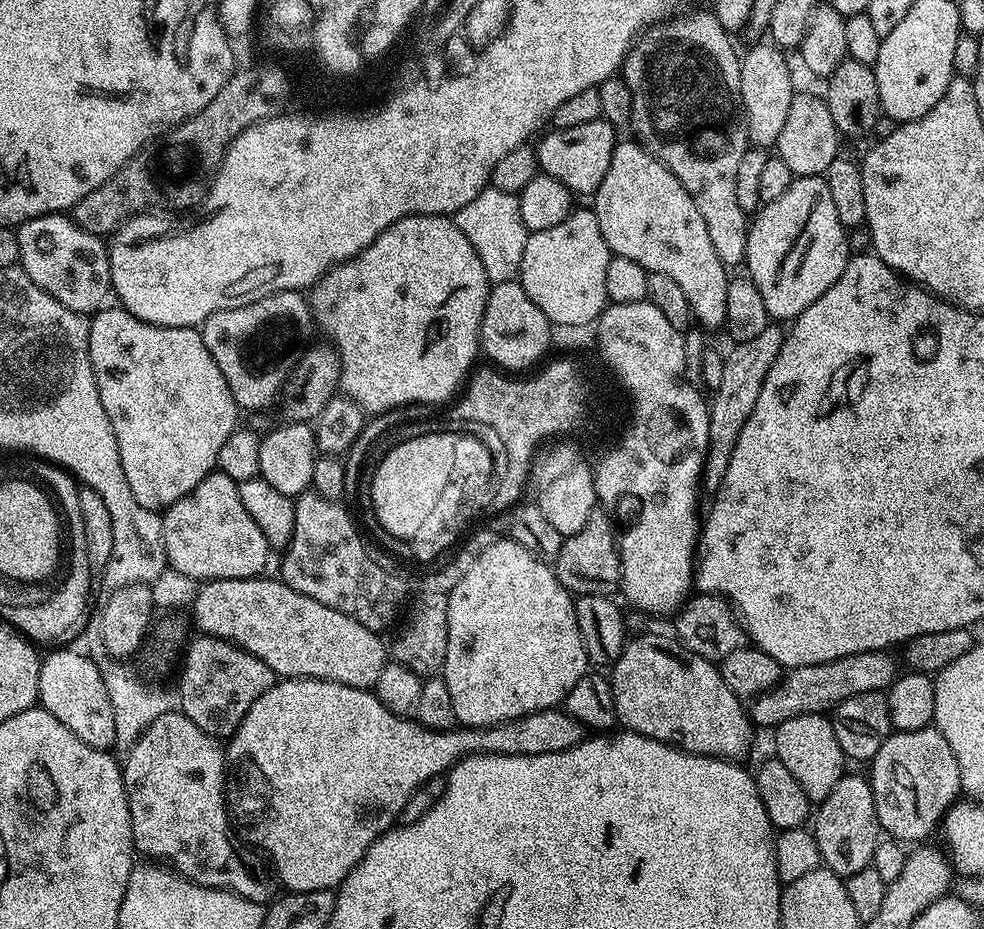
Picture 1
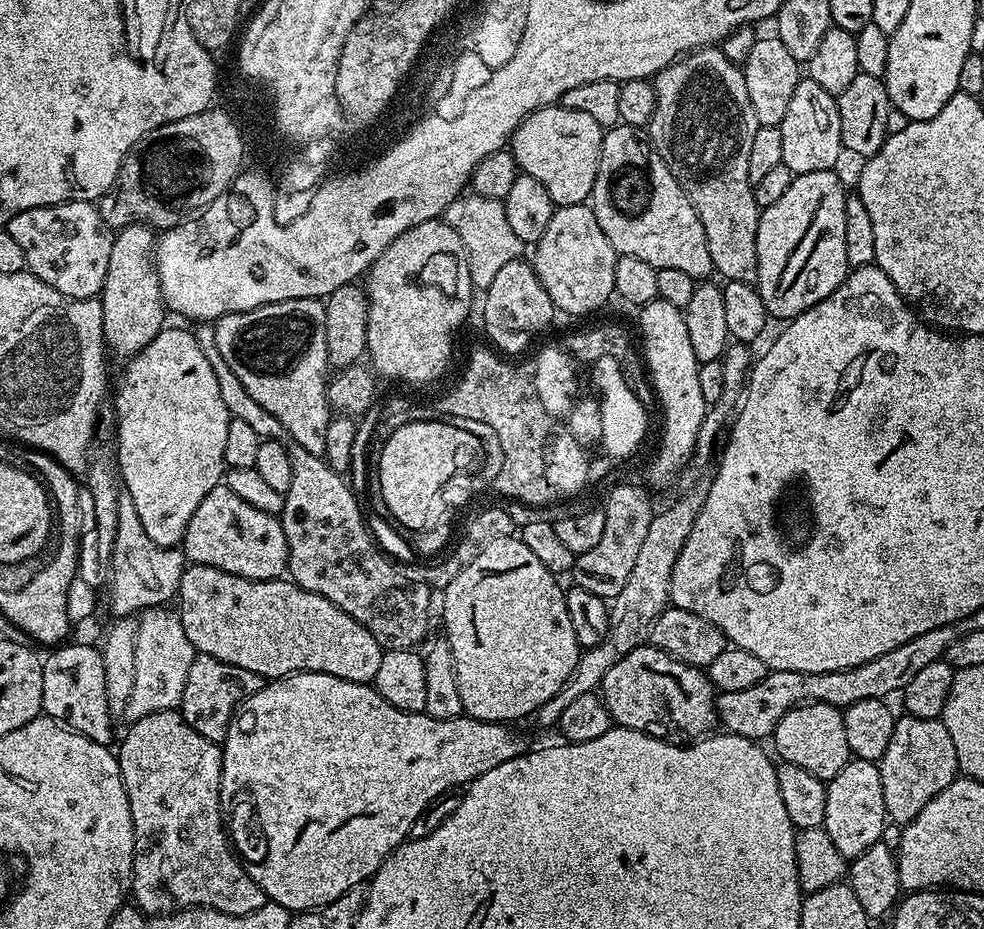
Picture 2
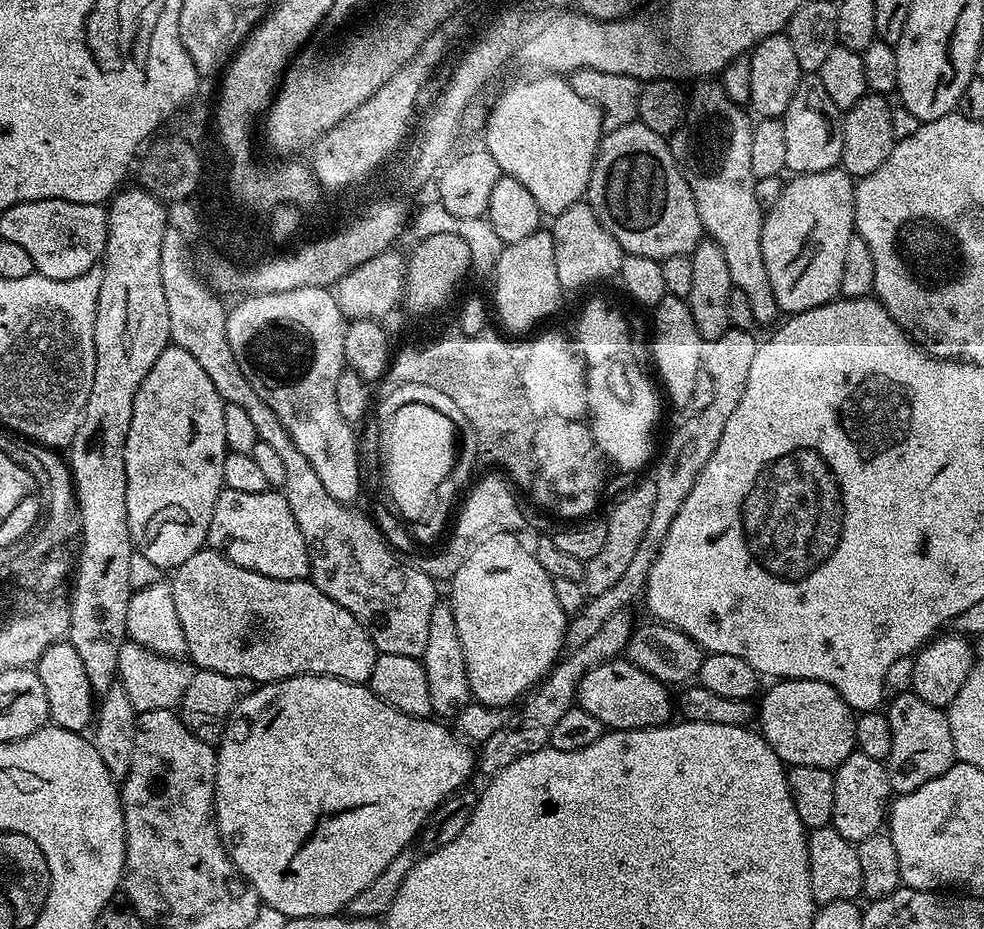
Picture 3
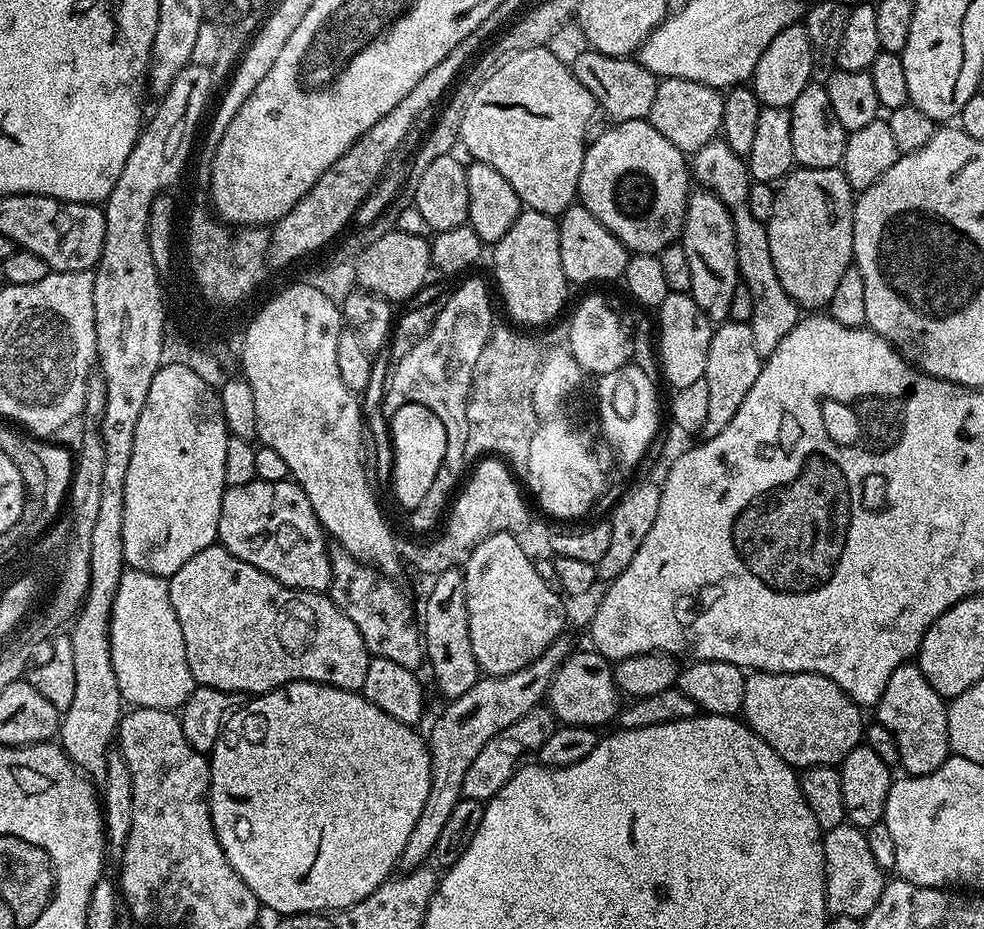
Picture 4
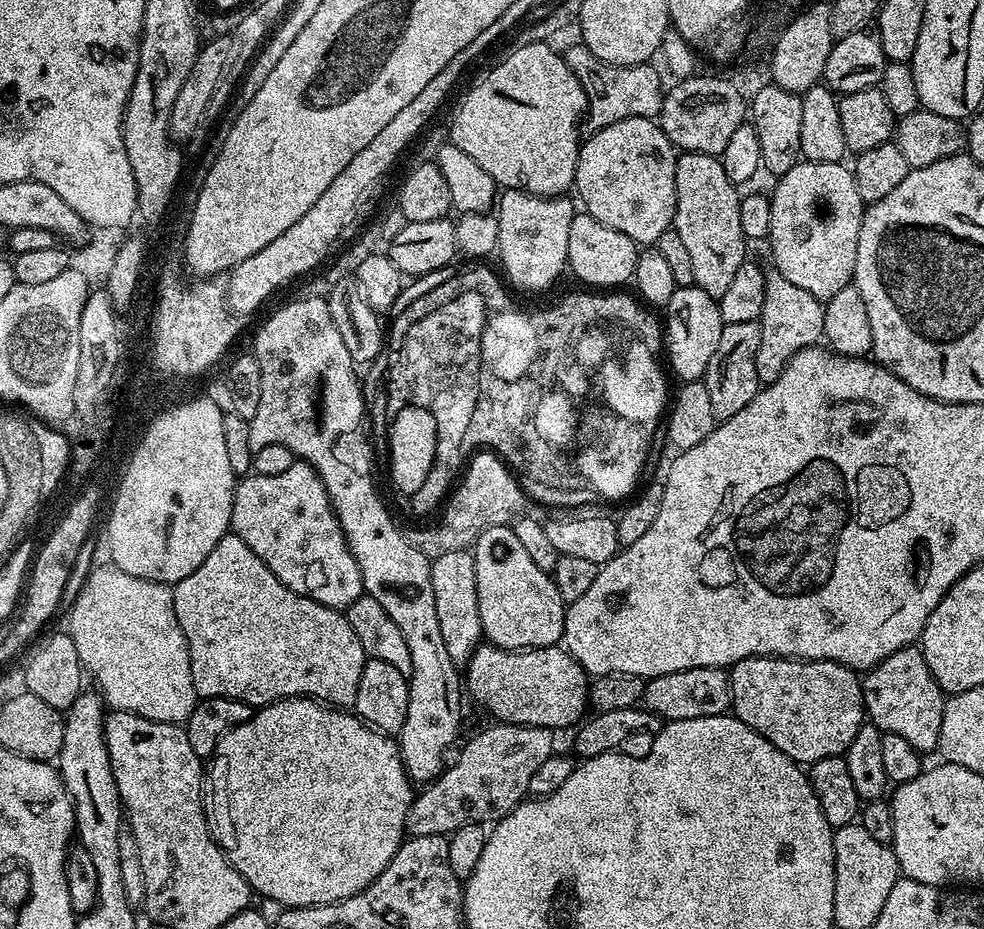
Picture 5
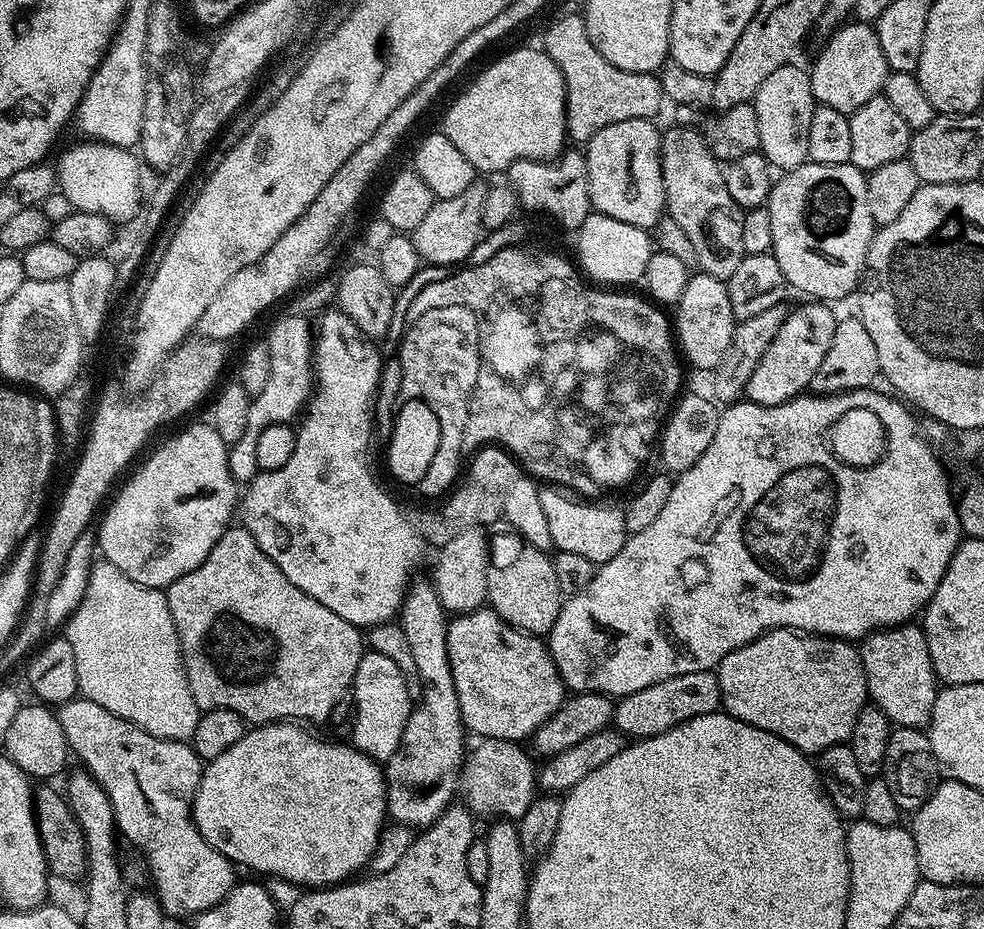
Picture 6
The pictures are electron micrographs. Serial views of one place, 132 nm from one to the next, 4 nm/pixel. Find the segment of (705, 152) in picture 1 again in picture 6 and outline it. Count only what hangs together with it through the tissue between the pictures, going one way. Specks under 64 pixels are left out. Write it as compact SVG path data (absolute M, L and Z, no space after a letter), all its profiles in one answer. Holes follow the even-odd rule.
M804 302L793 307L782 322L778 334L766 346L766 354L758 362L754 374L748 383L747 399L753 404L778 406L787 400L801 395L811 385L826 358L826 350L834 342L837 313L831 312L824 302Z

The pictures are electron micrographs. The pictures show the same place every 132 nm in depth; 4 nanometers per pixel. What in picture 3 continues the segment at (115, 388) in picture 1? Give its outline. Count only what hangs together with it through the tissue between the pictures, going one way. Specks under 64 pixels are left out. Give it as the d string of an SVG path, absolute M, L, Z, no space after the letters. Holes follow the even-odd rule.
M175 346L166 347L158 354L158 362L150 366L150 374L142 378L142 386L138 386L138 394L134 394L134 414L130 418L130 434L126 434L124 455L126 514L133 549L158 569L175 570L190 554L207 545L214 502L218 502L218 494L225 489L222 462L229 451L222 423L224 406L206 370L202 370L186 350Z

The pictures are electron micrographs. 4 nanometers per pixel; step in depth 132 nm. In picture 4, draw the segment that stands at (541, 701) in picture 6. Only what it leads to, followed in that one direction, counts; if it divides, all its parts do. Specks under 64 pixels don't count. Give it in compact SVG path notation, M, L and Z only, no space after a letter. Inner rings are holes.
M595 650L573 651L560 664L554 674L552 685L548 687L547 707L560 724L577 724L587 728L599 729L600 724L608 724L617 719L622 707L622 693L612 677L613 665L603 654Z

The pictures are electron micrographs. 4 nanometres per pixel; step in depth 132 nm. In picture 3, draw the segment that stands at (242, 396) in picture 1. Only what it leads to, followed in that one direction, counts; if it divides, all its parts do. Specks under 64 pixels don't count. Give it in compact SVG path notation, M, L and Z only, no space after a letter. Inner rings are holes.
M299 288L298 290L290 290L289 292L261 292L259 294L248 294L245 300L240 300L236 305L227 309L228 317L226 318L226 342L230 342L230 351L234 353L234 362L238 362L238 367L242 369L242 374L246 374L246 382L250 382L250 386L254 386L254 391L258 393L258 398L262 398L262 402L266 402L266 406L270 406L270 410L274 410L274 414L278 414L278 418L282 422L282 426L286 426L286 430L290 434L290 438L294 442L294 446L298 446L298 450L302 450L302 454L306 454L306 462L310 462L310 466L314 466L314 470L318 474L322 486L326 486L334 498L338 498L338 502L351 505L352 500L356 500L360 496L360 484L362 485L362 469L360 466L360 449L358 447L357 433L352 433L353 425L342 418L342 413L338 410L338 398L334 395L334 390L338 386L338 378L346 370L344 363L344 330L346 327L346 318L338 310L338 302L335 295L328 288Z

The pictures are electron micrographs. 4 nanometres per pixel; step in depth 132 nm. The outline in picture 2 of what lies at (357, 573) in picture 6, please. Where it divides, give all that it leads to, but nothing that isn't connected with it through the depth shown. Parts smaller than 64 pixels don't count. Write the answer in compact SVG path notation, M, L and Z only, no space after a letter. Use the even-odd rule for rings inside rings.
M224 482L216 484L198 502L198 510L194 510L194 518L184 531L182 549L188 564L214 566L226 574L251 580L278 580L288 571L286 534L282 534L279 519L254 510L250 502L242 502Z

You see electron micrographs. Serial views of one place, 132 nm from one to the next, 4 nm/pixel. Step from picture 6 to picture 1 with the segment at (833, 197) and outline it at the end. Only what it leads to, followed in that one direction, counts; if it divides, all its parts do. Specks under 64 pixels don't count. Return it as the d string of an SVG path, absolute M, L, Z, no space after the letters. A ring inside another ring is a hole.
M824 176L795 177L782 198L774 198L755 213L748 229L746 275L758 286L773 321L795 320L838 282L850 259L844 236L846 230L834 211L834 198L830 198Z

